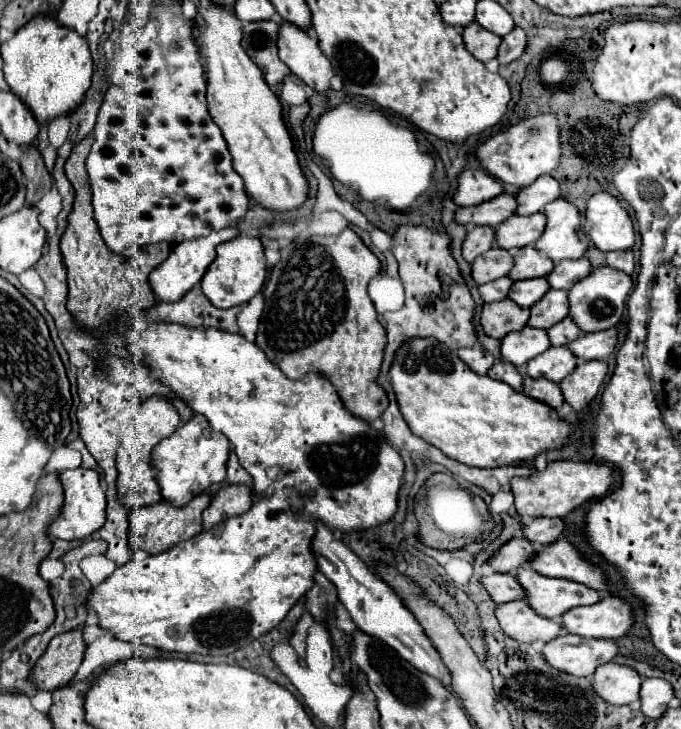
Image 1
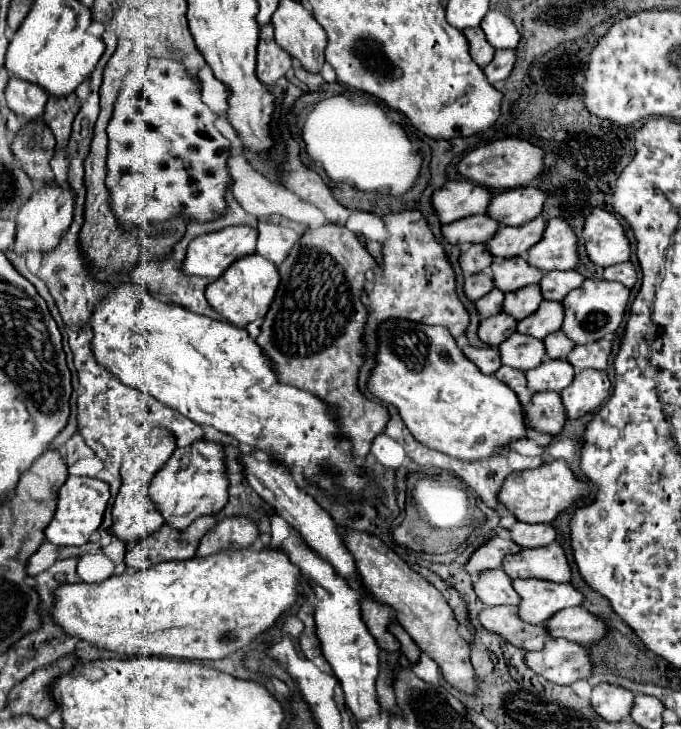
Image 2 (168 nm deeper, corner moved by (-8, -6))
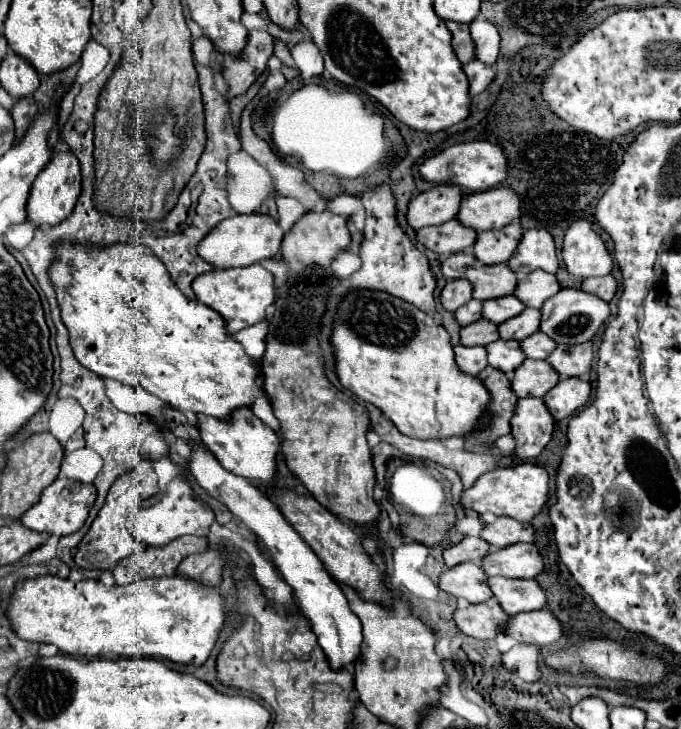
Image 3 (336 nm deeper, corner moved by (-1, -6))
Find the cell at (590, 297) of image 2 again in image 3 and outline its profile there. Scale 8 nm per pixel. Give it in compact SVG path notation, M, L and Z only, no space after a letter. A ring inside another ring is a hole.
M562 288L558 294L554 294L550 300L544 302L544 306L540 308L540 330L544 334L548 334L554 342L562 342L562 344L578 344L578 342L588 342L598 328L606 322L606 318L610 316L610 306L608 302L584 294L582 290L574 290L574 288Z

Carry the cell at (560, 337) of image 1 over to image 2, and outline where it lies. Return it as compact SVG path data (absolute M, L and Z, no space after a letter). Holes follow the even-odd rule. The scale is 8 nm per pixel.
M563 330L547 336L543 342L545 342L545 350L547 350L547 356L549 356L549 358L567 358L567 354L569 354L569 352L573 350L573 346L575 346L575 342L573 342L571 338L567 338L567 336L563 334Z

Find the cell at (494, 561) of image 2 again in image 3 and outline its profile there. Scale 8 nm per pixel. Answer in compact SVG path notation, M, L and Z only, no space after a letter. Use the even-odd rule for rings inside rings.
M464 538L462 542L448 546L444 550L444 562L450 568L460 562L468 562L468 560L480 562L488 552L490 552L490 546L482 538Z

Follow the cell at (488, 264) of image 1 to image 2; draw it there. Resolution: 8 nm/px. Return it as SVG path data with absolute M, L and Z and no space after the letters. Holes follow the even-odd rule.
M479 272L479 274L471 274L465 278L465 284L463 284L463 290L467 294L469 300L479 300L481 296L485 296L491 288L495 288L493 284L493 276L491 274L485 274L485 272Z

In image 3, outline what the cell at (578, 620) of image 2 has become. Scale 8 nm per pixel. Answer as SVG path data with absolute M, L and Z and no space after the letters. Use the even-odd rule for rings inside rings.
M532 610L510 616L506 624L500 626L500 632L512 636L516 642L548 646L562 636L562 624L552 616L550 610Z

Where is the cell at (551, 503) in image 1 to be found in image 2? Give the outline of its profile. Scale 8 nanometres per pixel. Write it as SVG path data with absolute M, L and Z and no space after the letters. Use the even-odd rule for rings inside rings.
M553 460L535 470L523 470L519 474L509 474L507 482L503 482L499 502L505 504L507 510L515 514L517 520L531 522L531 524L537 524L537 522L551 524L569 506L585 500L587 494L589 494L587 484L583 484L563 460Z

